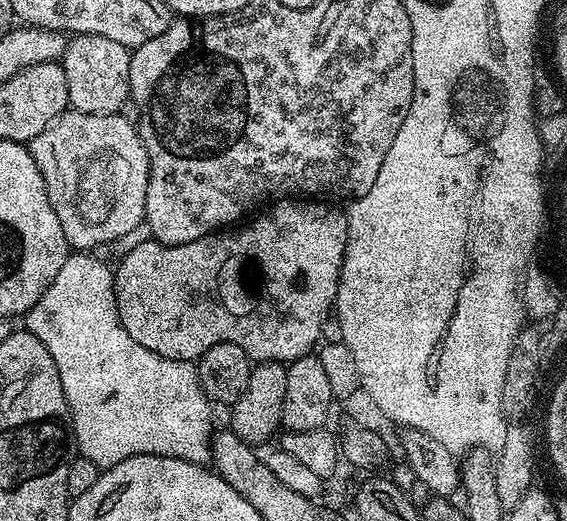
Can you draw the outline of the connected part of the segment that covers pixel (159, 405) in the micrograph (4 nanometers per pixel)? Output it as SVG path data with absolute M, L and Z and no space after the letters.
M88 251L69 252L46 295L26 314L27 332L42 343L58 367L62 391L72 413L72 435L79 456L99 467L117 465L134 455L158 455L207 466L212 460L212 409L200 386L196 365L190 361L166 359L130 339L122 327L116 306L116 278L113 270Z

